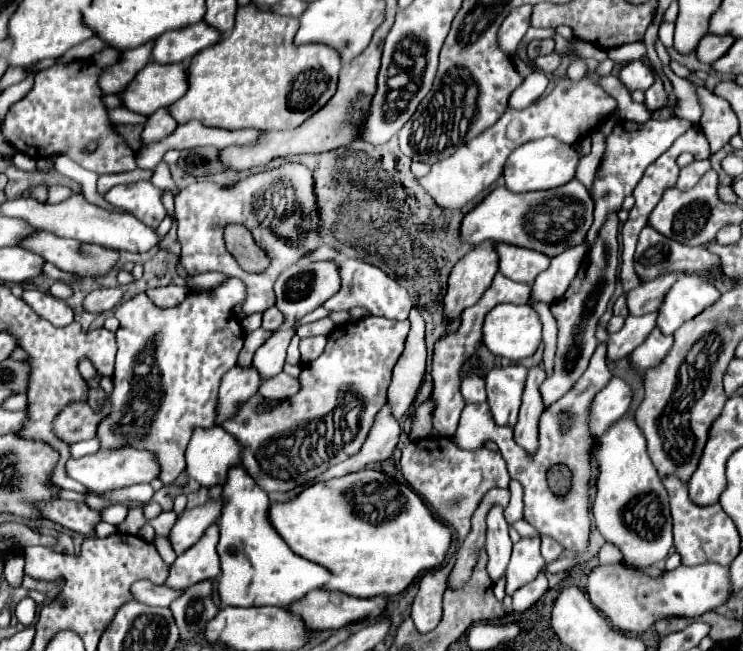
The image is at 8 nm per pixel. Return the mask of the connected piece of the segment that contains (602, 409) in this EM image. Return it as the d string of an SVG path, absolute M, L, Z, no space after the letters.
M612 377L612 381L596 395L592 403L590 419L592 433L600 437L614 421L618 421L630 409L632 399L634 399L632 387L620 377Z

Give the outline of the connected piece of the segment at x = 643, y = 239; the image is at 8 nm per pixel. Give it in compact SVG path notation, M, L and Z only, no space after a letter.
M648 225L642 229L640 239L638 239L638 247L636 247L636 253L634 253L634 269L646 281L654 279L656 275L668 273L668 271L694 271L694 273L706 271L706 269L710 269L718 263L720 263L720 259L716 255L712 255L706 247L680 245L678 241L660 235L654 227L648 227Z

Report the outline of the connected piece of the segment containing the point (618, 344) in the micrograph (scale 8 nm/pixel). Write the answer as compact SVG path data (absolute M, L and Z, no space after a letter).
M656 311L642 315L642 317L628 317L622 331L612 333L608 339L608 357L620 359L640 347L644 339L654 331L656 327Z

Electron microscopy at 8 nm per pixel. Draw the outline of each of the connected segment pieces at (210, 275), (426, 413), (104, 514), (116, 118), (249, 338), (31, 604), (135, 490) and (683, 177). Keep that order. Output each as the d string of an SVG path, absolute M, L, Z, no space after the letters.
M207 272L200 275L192 276L188 279L186 286L195 285L201 289L214 288L220 285L224 279L228 279L227 275L218 272Z
M426 399L422 405L418 405L408 433L410 441L428 437L428 431L432 431L432 411L434 411L434 399Z
M108 505L108 507L100 509L100 517L112 525L118 525L126 517L126 513L128 513L128 507L124 507L124 505Z
M118 107L118 109L108 109L108 119L112 125L118 125L118 123L146 123L146 117L142 115L136 115L124 107Z
M262 327L256 329L256 331L250 331L246 333L246 339L244 339L244 347L240 351L240 357L238 357L238 365L250 365L252 363L252 357L256 353L256 349L270 337L272 333L270 331L264 331Z
M22 599L20 603L16 603L14 607L14 615L18 619L18 623L22 623L24 626L29 626L36 618L37 605L34 599Z
M132 485L132 487L120 489L118 495L120 495L120 501L140 501L140 503L148 503L150 497L154 495L154 491L152 491L150 485Z
M704 159L704 161L692 161L690 165L680 169L676 187L681 191L691 189L704 177L706 171L710 171L710 161L708 159Z

